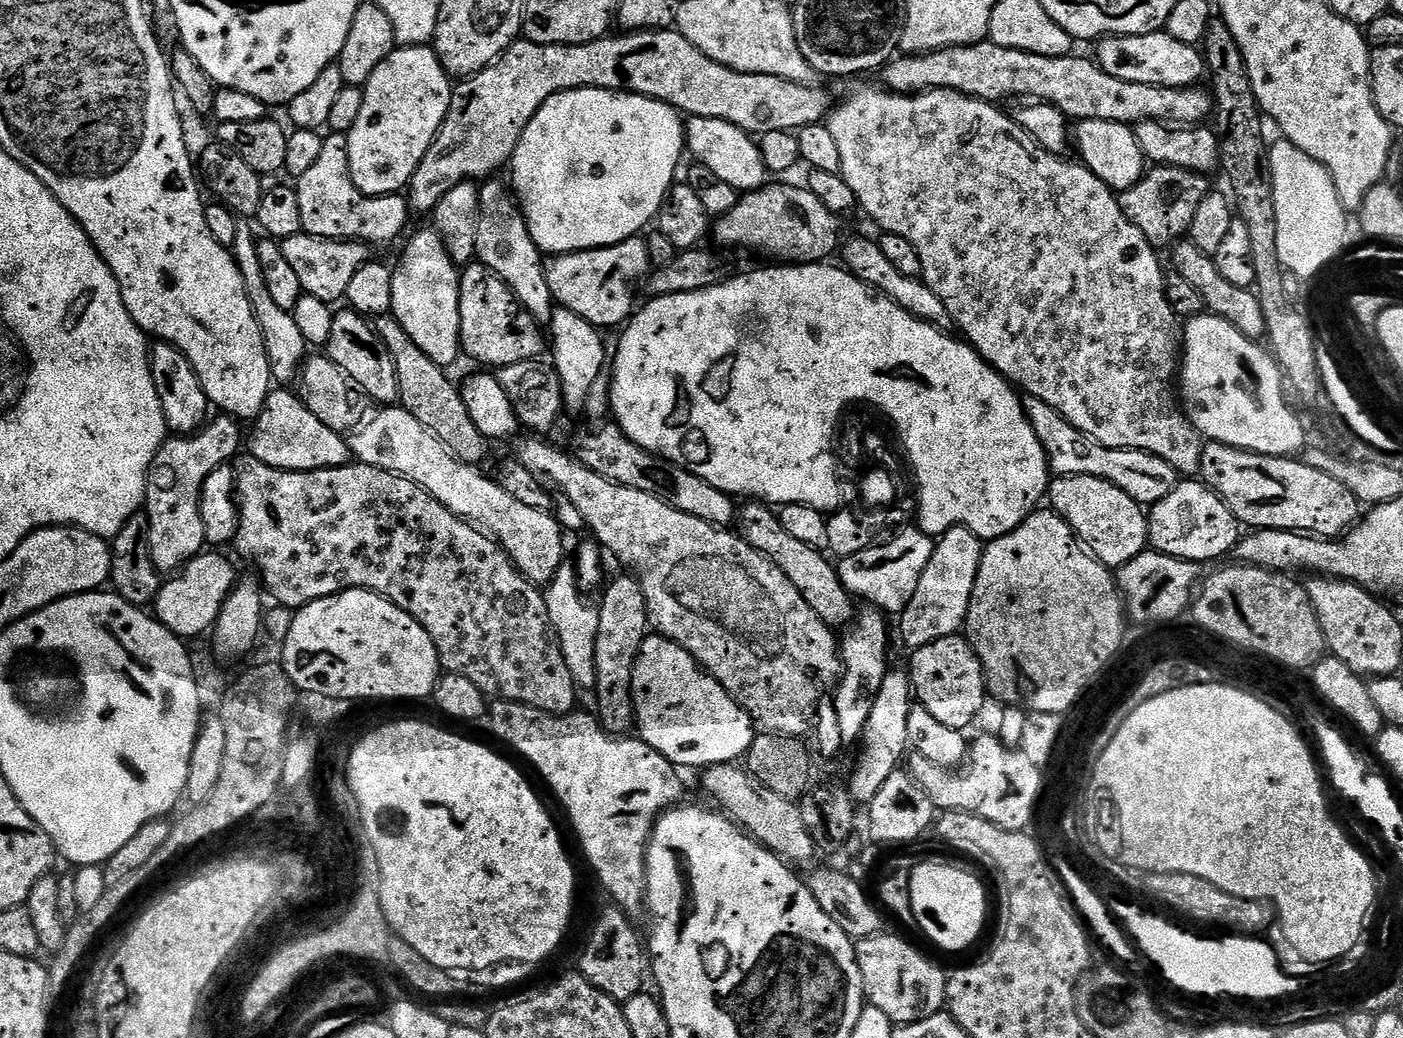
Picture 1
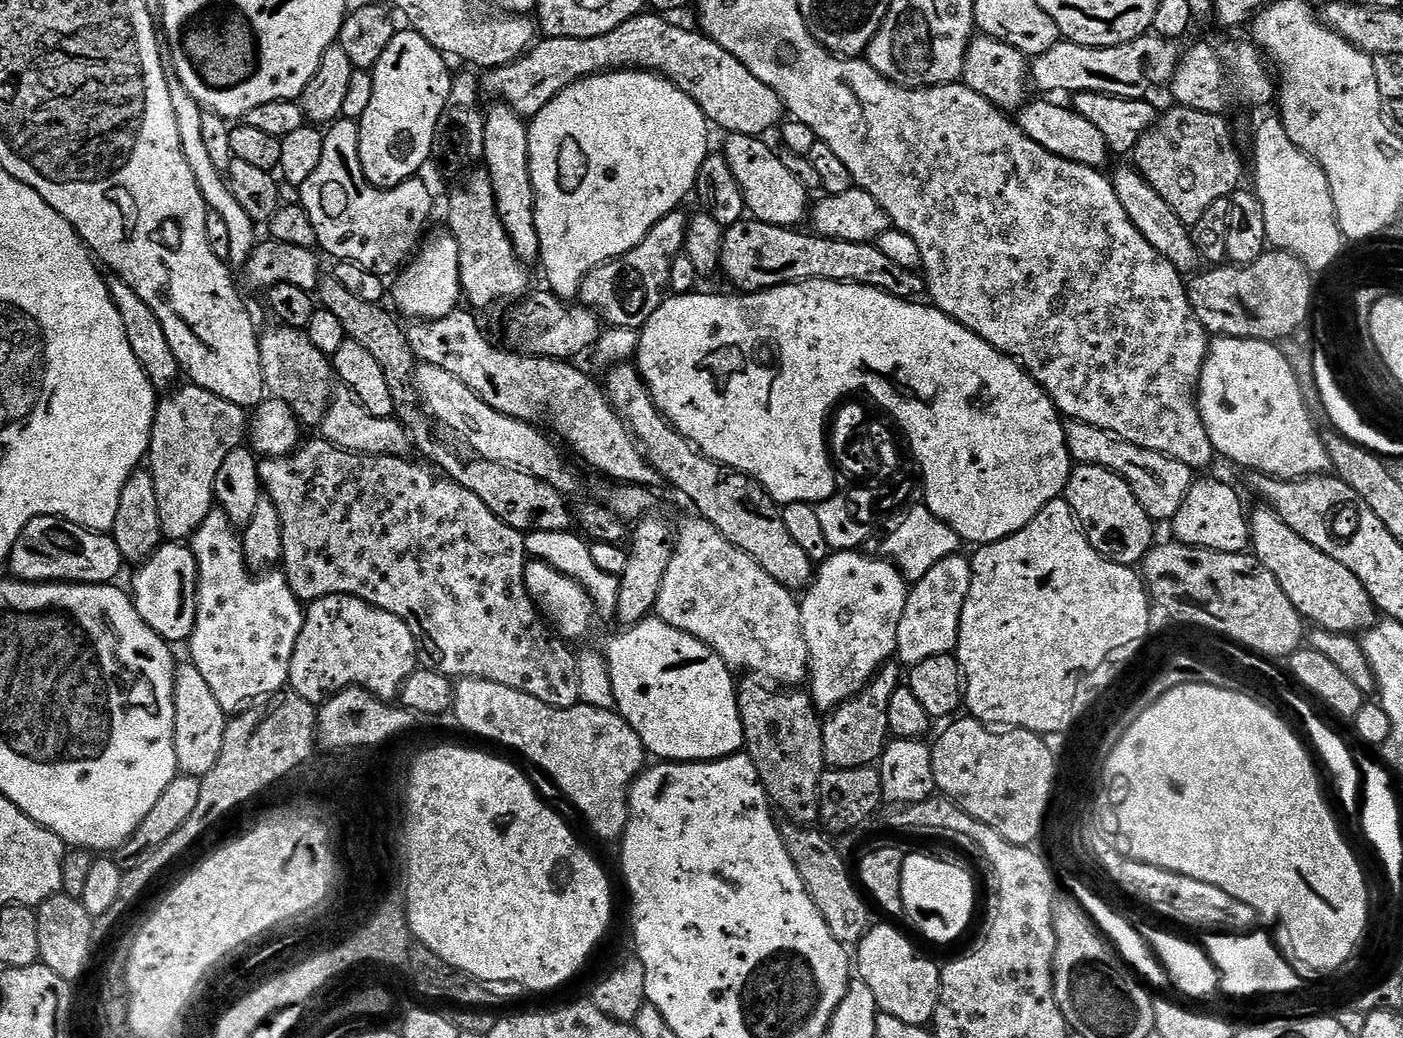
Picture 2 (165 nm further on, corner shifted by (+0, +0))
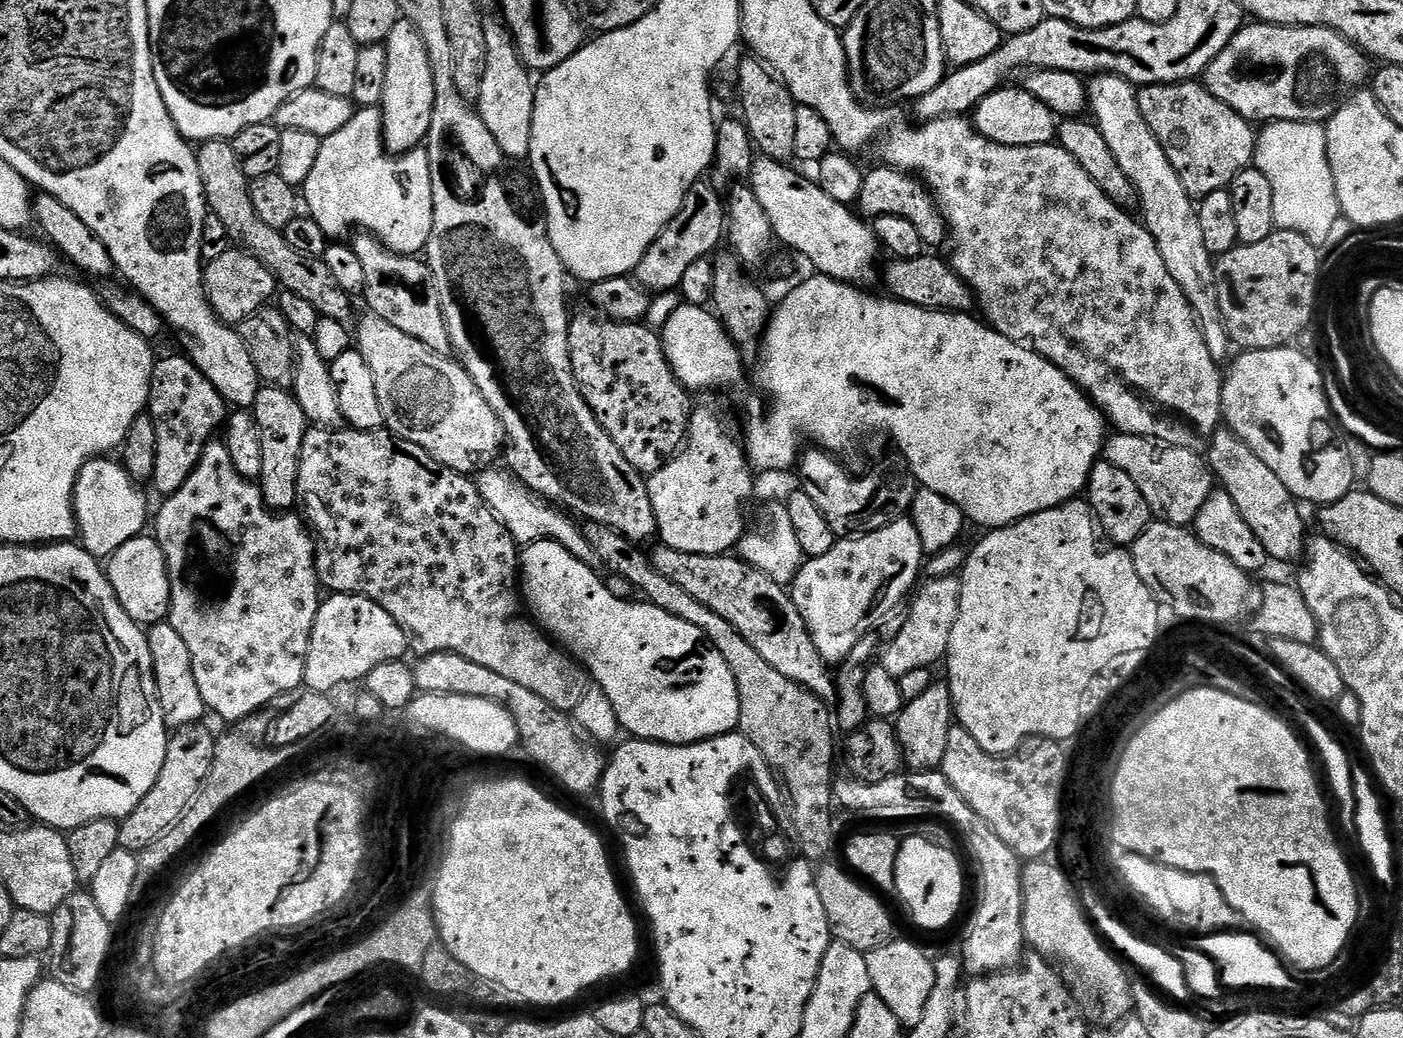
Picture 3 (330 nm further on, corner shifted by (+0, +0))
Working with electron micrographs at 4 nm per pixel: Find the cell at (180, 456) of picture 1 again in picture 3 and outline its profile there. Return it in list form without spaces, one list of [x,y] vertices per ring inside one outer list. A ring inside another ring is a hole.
[[[177,354],[168,356],[165,360],[157,359],[152,366],[152,383],[148,385],[148,407],[147,415],[152,418],[154,434],[156,435],[156,457],[154,458],[154,472],[150,481],[161,492],[161,497],[173,496],[186,482],[196,468],[196,463],[200,460],[201,451],[207,446],[209,440],[217,435],[216,431],[221,431],[230,408],[225,400],[218,394],[218,390],[213,384],[200,373],[198,366],[193,364],[187,356]]]

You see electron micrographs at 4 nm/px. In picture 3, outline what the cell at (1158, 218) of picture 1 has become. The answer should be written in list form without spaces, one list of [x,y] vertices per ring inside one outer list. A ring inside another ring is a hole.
[[[1203,83],[1149,84],[1141,87],[1136,97],[1142,110],[1142,118],[1146,118],[1162,150],[1166,150],[1166,158],[1170,158],[1170,166],[1174,166],[1189,196],[1202,198],[1206,194],[1214,194],[1214,190],[1228,188],[1233,178],[1253,163],[1257,139],[1257,133],[1254,130],[1252,132],[1253,125],[1230,106],[1226,106],[1226,102],[1214,98],[1214,94],[1210,94]]]

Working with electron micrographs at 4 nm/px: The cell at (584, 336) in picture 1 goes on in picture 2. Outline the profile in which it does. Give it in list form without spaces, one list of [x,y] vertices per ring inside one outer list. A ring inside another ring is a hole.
[[[639,70],[601,72],[599,76],[587,76],[584,80],[577,80],[569,88],[558,93],[537,116],[531,117],[528,137],[530,138],[530,174],[536,195],[536,225],[540,243],[538,264],[539,267],[544,267],[544,276],[548,279],[547,287],[559,300],[575,301],[580,295],[582,282],[586,278],[586,274],[590,274],[590,270],[606,263],[607,260],[613,260],[634,250],[634,246],[638,246],[638,242],[642,242],[642,238],[646,238],[646,234],[650,234],[652,227],[662,217],[677,211],[683,205],[680,203],[687,196],[693,195],[698,170],[704,159],[710,155],[708,131],[710,131],[709,122],[694,102],[694,98],[690,98],[679,86],[664,76]]]

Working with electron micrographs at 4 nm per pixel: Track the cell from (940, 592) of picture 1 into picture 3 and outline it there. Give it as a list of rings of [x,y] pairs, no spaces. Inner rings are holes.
[[[955,575],[940,576],[932,580],[924,589],[921,587],[911,601],[912,609],[907,610],[905,625],[898,636],[886,644],[883,649],[882,666],[887,672],[897,678],[917,672],[923,668],[931,669],[945,659],[950,646],[950,630],[954,630],[954,622],[958,618],[960,605],[960,582]]]

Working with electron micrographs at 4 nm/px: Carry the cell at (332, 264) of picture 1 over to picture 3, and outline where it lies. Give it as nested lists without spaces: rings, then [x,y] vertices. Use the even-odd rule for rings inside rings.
[[[226,250],[218,258],[207,261],[204,268],[204,297],[208,301],[209,307],[212,308],[212,312],[218,319],[224,324],[229,326],[239,326],[255,317],[259,313],[260,309],[265,307],[269,303],[268,300],[277,295],[278,285],[276,283],[276,277],[273,276],[272,271],[254,257],[249,256],[247,252],[243,250]]]

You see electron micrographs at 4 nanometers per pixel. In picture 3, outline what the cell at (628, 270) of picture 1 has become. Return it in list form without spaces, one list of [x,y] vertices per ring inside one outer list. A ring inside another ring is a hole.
[[[698,182],[689,190],[682,210],[662,230],[662,234],[652,243],[650,250],[638,262],[634,279],[649,293],[668,292],[679,289],[686,269],[694,262],[711,257],[712,251],[726,236],[726,204],[710,185]]]

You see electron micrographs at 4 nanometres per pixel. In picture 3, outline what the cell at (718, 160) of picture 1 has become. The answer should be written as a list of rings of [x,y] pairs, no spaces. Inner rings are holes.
[[[767,158],[752,161],[750,187],[762,210],[766,210],[766,218],[770,218],[775,239],[805,256],[819,275],[853,286],[868,286],[864,284],[872,284],[875,280],[877,283],[878,264],[876,268],[875,260],[878,245],[871,227],[849,205],[834,202],[830,194],[821,190],[819,183],[803,180],[788,167],[787,163]]]

